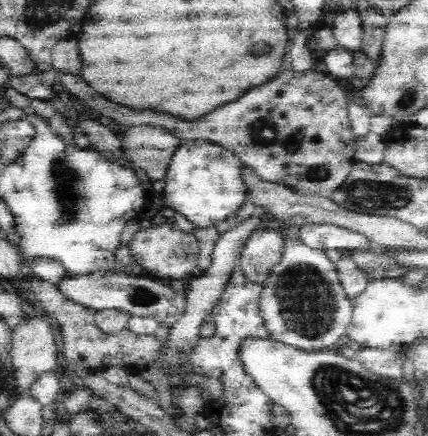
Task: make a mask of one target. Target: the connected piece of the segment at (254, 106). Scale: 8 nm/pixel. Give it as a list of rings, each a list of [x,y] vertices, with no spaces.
[[[282,69],[273,79],[197,121],[181,121],[167,113],[131,111],[105,99],[80,77],[68,73],[58,75],[69,94],[75,94],[104,117],[129,126],[161,125],[182,141],[211,141],[217,147],[232,151],[243,166],[251,168],[263,181],[283,185],[309,197],[333,197],[333,193],[342,189],[356,162],[356,136],[348,118],[346,97],[336,79],[321,71]]]

